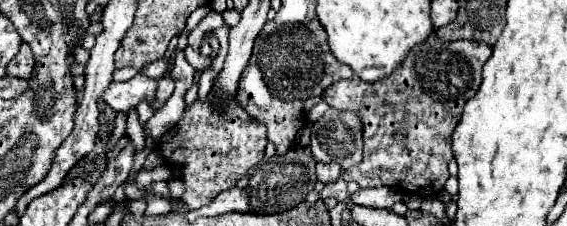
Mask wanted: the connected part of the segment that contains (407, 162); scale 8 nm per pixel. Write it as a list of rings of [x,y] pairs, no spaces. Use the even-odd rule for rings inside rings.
[[[431,33],[425,43],[419,43],[419,47],[413,47],[407,53],[407,59],[403,59],[399,71],[387,75],[387,79],[379,79],[379,83],[363,83],[363,79],[353,75],[347,81],[339,81],[327,87],[327,91],[321,95],[321,99],[327,105],[335,109],[355,111],[363,119],[365,157],[359,165],[345,169],[341,179],[347,183],[357,181],[361,187],[387,185],[419,197],[439,195],[445,187],[445,181],[449,179],[447,163],[449,159],[453,159],[451,135],[455,123],[459,123],[467,99],[471,99],[471,95],[475,95],[475,91],[479,89],[481,69],[489,57],[491,57],[491,47],[487,43],[477,43],[477,41],[445,43],[435,33]]]

